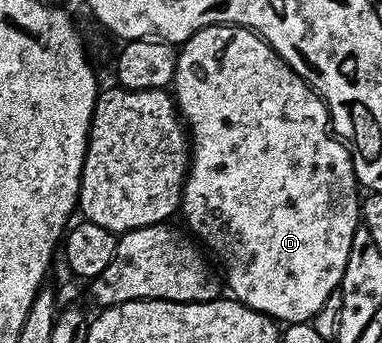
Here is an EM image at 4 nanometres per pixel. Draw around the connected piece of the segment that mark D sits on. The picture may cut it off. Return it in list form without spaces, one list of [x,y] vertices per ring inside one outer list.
[[[230,24],[207,26],[182,43],[177,53],[179,59],[175,65],[173,97],[179,116],[189,131],[191,144],[191,164],[187,168],[187,179],[183,182],[181,203],[181,215],[183,214],[188,226],[186,229],[200,243],[203,241],[202,245],[208,251],[211,249],[219,257],[220,264],[224,266],[221,274],[225,279],[226,289],[227,286],[231,289],[228,290],[230,297],[236,302],[244,302],[249,308],[274,318],[279,324],[310,323],[325,304],[325,300],[329,300],[329,296],[336,293],[342,284],[345,260],[349,260],[349,244],[353,244],[353,232],[361,225],[361,190],[351,163],[350,149],[333,133],[323,99],[254,30]]]

